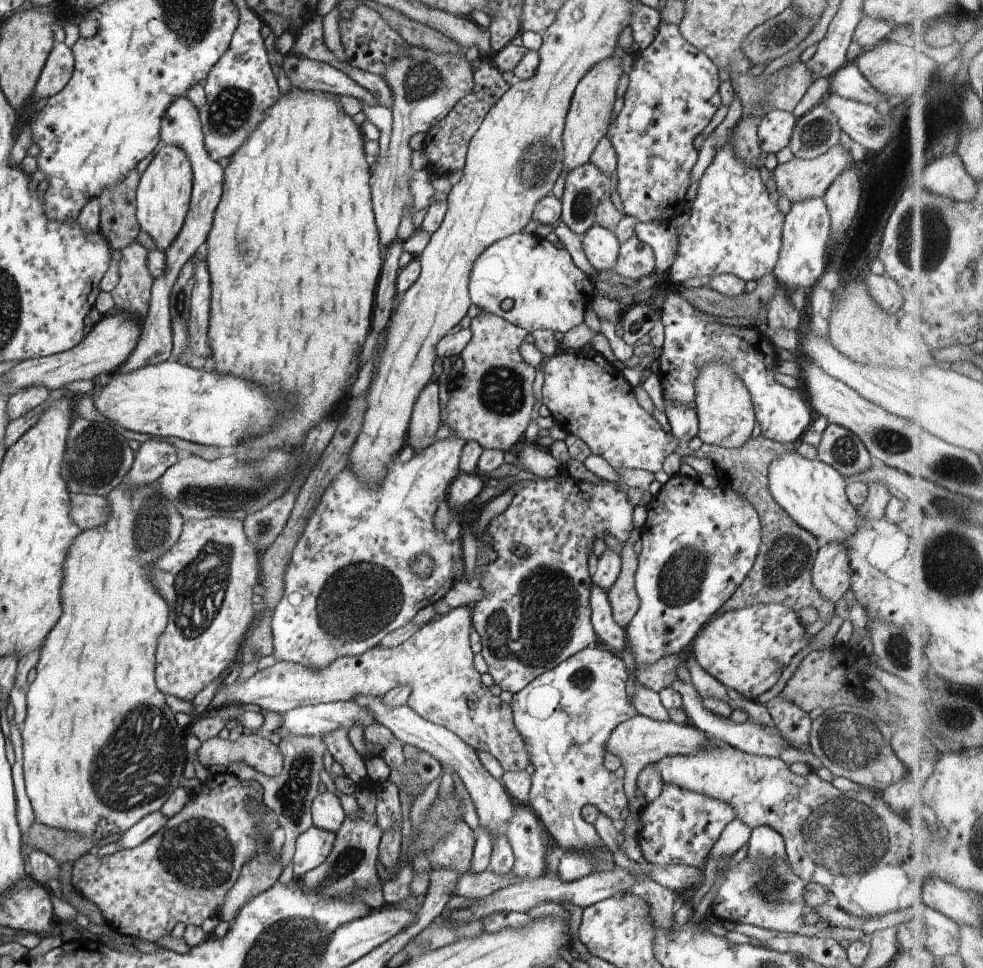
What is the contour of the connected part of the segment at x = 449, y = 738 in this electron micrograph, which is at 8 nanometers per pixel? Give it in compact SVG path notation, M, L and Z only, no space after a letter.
M357 697L356 702L362 707L368 707L369 711L377 718L380 725L384 725L401 743L412 745L420 751L431 754L441 766L450 766L456 772L456 776L465 784L466 790L474 803L480 829L485 829L491 836L491 863L489 870L495 873L506 874L513 870L515 856L513 848L507 839L507 825L513 816L515 801L504 788L501 780L495 779L480 762L478 752L468 746L459 736L456 736L449 728L431 723L419 714L416 714L407 704L389 709L382 697Z

